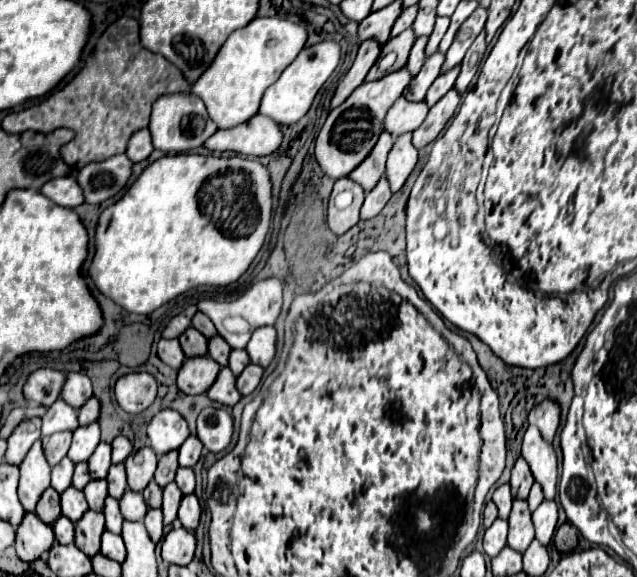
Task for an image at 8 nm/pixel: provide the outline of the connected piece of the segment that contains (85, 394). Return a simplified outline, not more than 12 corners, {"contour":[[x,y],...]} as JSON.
{"contour":[[67,374],[63,400],[79,410],[93,396],[91,380]]}

